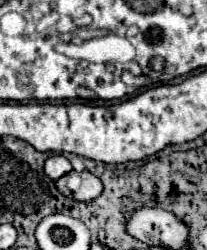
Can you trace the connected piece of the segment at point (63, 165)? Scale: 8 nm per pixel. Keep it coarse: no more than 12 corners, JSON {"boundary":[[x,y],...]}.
{"boundary":[[52,155],[44,171],[52,181],[72,171],[64,155]]}

